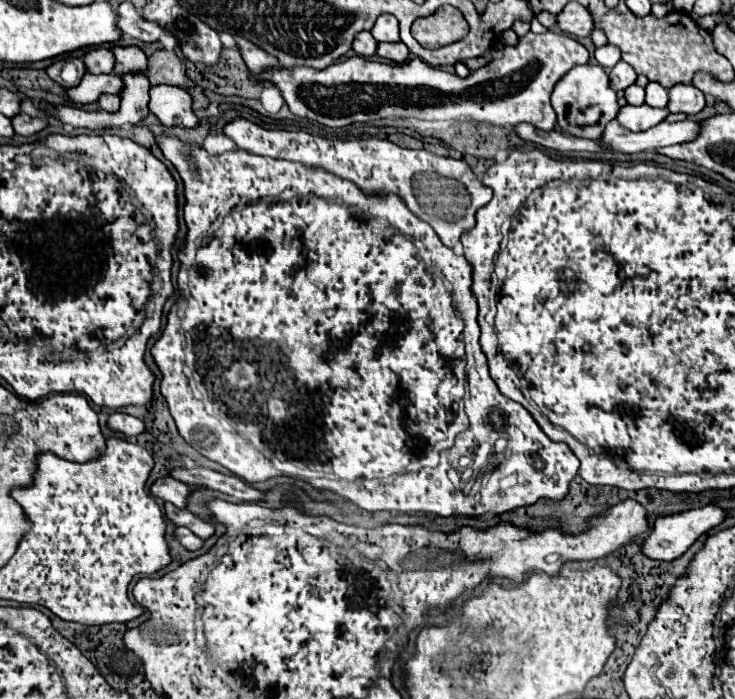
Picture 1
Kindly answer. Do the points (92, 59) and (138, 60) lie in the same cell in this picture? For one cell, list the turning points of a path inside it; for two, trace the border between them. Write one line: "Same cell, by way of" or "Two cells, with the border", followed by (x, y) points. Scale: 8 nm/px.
Two cells, with the border (109, 45), (111, 53), (115, 56), (115, 64), (112, 73)

